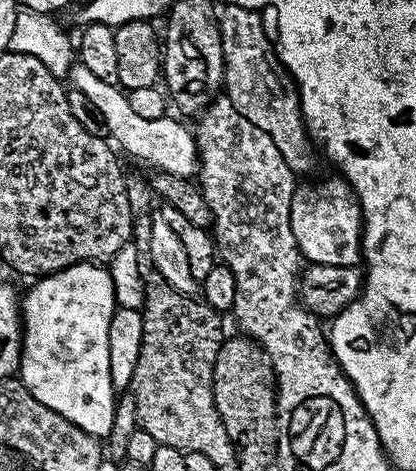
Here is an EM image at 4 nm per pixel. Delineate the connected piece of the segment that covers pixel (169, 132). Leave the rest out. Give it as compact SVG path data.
M74 65L69 73L72 87L83 94L97 106L104 115L108 137L122 150L155 166L160 173L192 179L198 173L199 152L192 129L165 115L159 119L147 119L134 113L129 105L126 93L116 84L102 82L82 65Z

